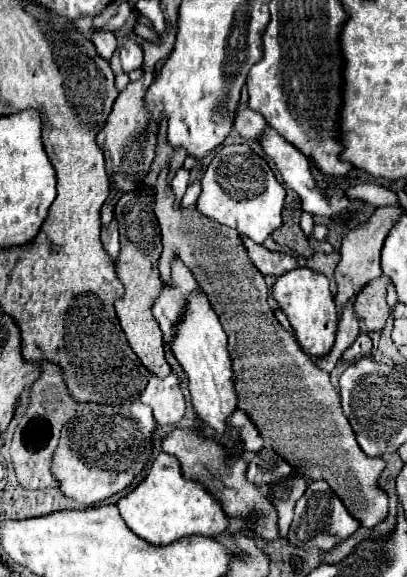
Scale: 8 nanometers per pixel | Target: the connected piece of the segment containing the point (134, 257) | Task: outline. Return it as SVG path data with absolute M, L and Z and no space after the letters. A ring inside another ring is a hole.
M158 146L158 154L154 158L154 164L148 172L148 184L142 184L138 188L138 192L130 192L124 194L118 204L116 204L116 220L120 224L120 256L116 260L116 272L120 282L126 288L126 294L122 300L118 300L116 306L116 314L120 320L120 326L128 338L130 348L136 352L136 356L140 358L140 362L156 376L164 378L168 376L172 370L164 358L164 348L162 348L162 330L156 324L156 318L152 316L152 300L156 300L156 296L160 296L160 288L162 288L162 280L158 278L158 260L162 254L162 238L160 238L160 228L158 228L158 220L154 216L154 184L156 178L160 174L160 170L164 168L164 164L170 160L170 176L174 176L174 172L184 164L186 160L186 152L184 148L178 150L170 150L164 146Z

